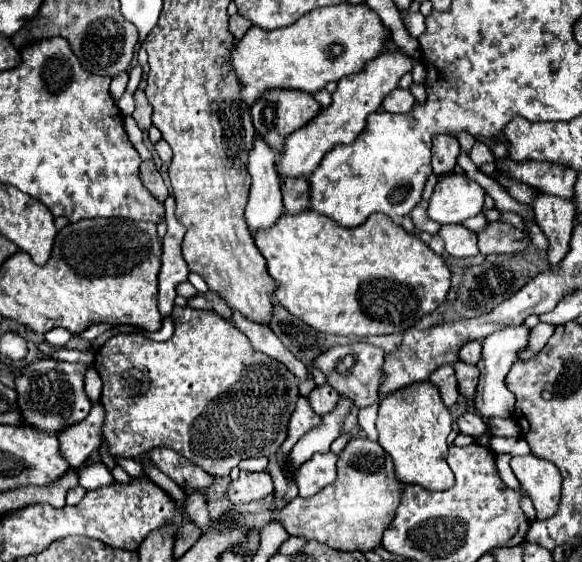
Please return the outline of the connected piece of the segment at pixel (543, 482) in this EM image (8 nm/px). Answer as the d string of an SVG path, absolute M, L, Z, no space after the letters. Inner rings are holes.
M534 455L512 457L510 467L516 479L520 481L520 487L532 499L536 509L536 519L544 521L552 517L558 511L558 501L560 501L562 477L558 469L550 461L538 459Z

